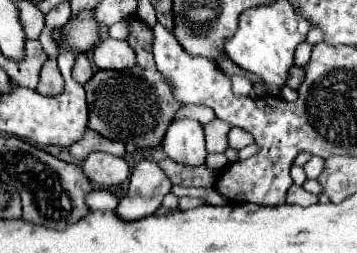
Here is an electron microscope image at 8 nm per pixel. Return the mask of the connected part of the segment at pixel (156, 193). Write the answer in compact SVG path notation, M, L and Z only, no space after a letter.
M145 159L135 165L131 177L129 177L129 189L125 199L117 205L117 215L125 221L143 219L145 215L155 213L163 197L171 191L169 177L159 169L159 165L153 160Z

